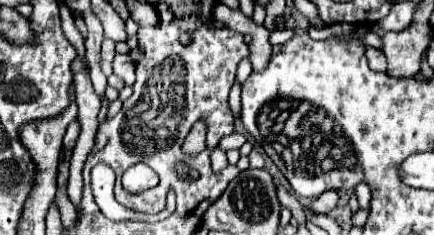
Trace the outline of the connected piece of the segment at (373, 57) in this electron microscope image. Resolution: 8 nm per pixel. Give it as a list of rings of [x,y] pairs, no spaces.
[[[368,46],[368,48],[366,48],[366,58],[368,58],[368,64],[370,64],[370,68],[372,68],[373,71],[387,71],[385,57],[384,54],[382,54],[382,50]]]

